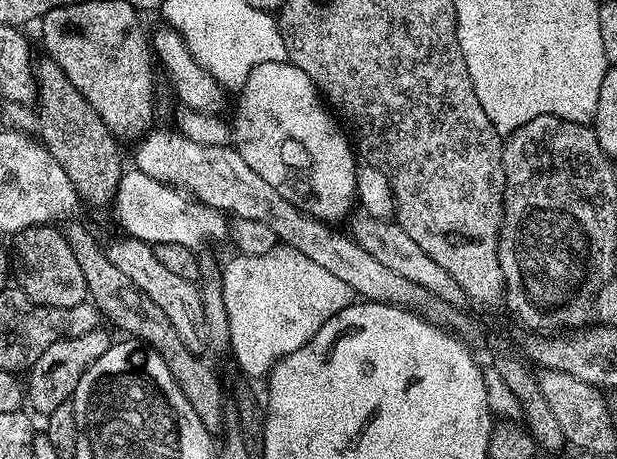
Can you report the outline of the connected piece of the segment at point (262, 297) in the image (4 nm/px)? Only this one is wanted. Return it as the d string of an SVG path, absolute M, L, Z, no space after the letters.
M276 247L265 255L235 255L223 269L221 284L229 323L229 350L249 376L259 379L266 378L279 358L305 347L305 343L321 331L324 323L353 301L349 283L344 283L330 271L325 271L325 267L313 263L309 255L301 255L301 251L290 247Z

